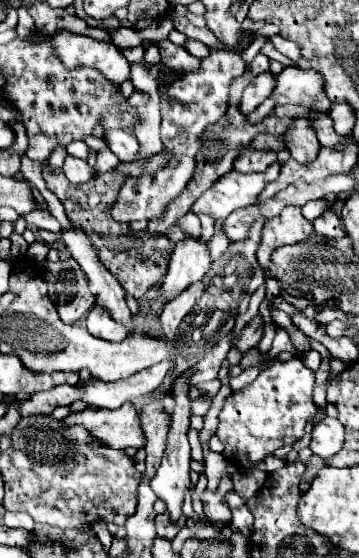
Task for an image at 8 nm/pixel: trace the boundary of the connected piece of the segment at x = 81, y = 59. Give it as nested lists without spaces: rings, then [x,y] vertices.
[[[58,31],[52,37],[52,47],[66,69],[92,67],[116,85],[122,85],[130,79],[130,65],[126,57],[110,41],[96,41],[86,35]]]

